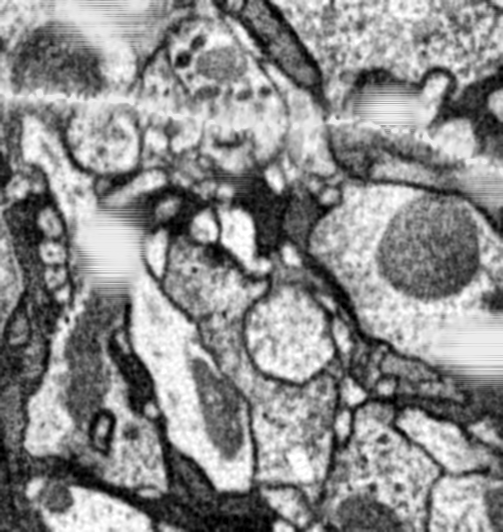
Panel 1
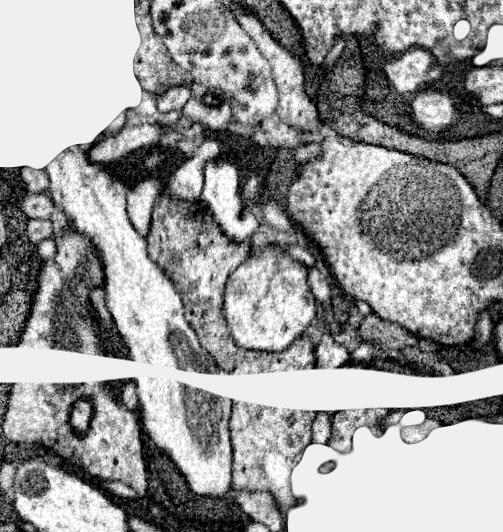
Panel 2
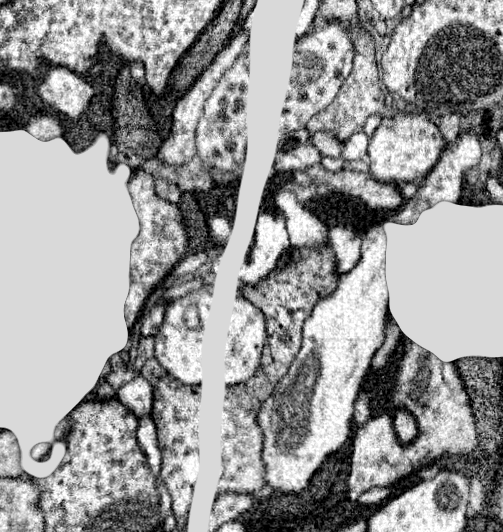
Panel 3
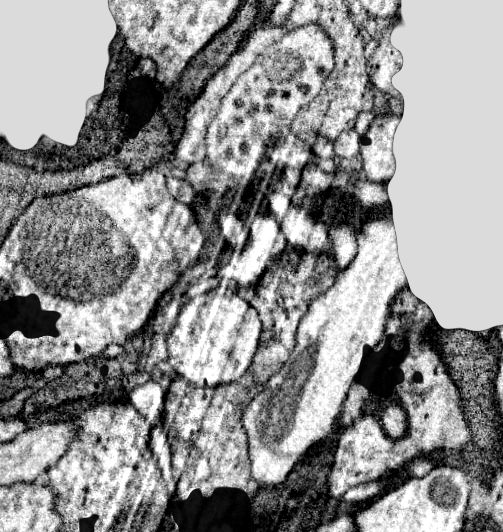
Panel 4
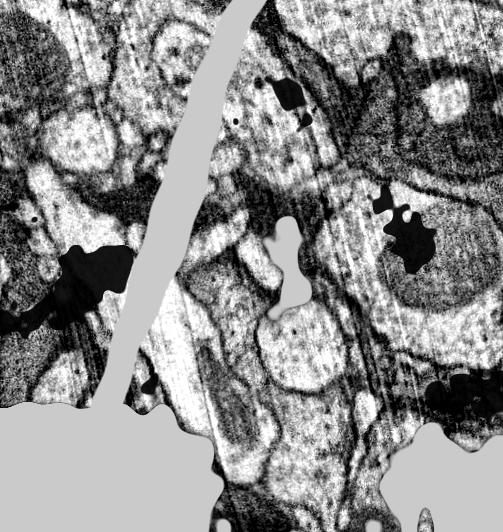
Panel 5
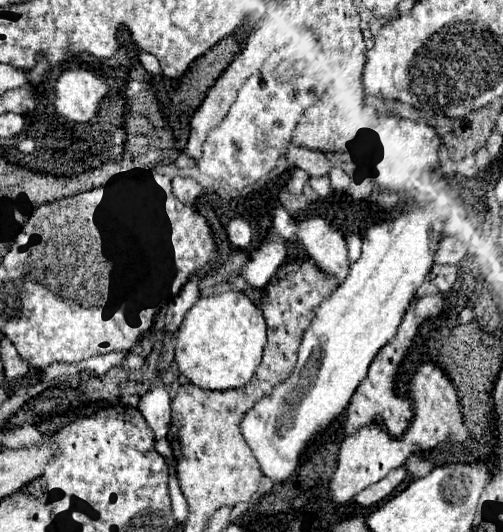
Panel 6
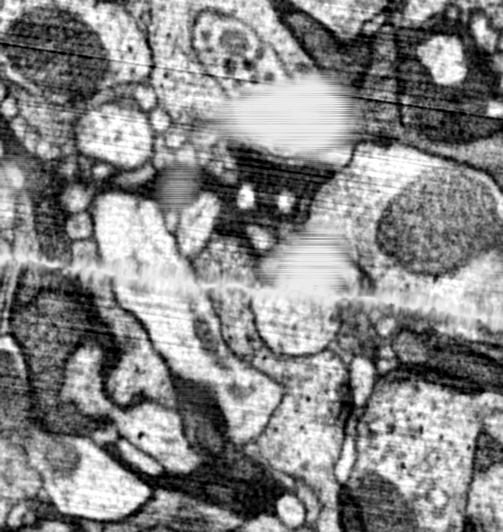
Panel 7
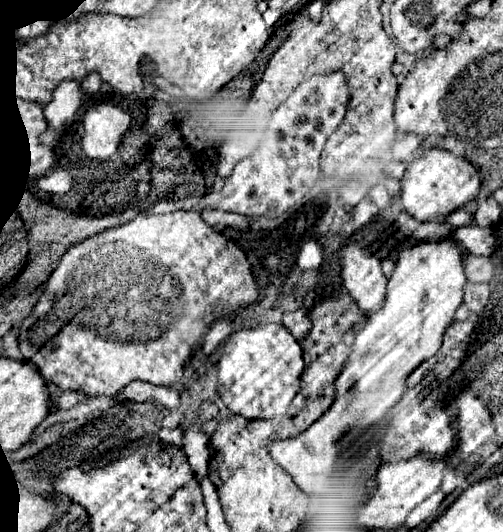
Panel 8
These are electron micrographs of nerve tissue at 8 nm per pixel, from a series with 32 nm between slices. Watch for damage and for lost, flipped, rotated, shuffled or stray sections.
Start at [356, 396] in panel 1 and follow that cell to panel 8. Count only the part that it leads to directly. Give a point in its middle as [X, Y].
[195, 445]

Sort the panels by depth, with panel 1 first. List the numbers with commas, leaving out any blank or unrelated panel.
1, 2, 3, 4, 5, 6, 7, 8

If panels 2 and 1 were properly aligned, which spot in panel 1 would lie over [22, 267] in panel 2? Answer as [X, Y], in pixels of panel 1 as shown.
[40, 314]

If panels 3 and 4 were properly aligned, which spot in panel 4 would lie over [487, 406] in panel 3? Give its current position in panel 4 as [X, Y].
[481, 405]

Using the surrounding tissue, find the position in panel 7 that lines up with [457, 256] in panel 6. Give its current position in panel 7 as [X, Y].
[72, 234]

